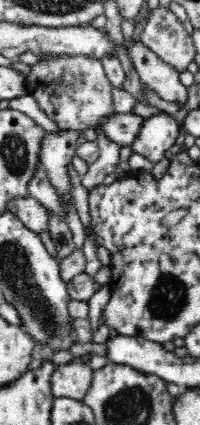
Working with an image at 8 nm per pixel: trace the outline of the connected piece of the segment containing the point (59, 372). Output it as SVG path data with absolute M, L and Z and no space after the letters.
M74 357L66 365L54 365L50 374L53 396L82 400L93 380L93 369L84 363L84 359Z

